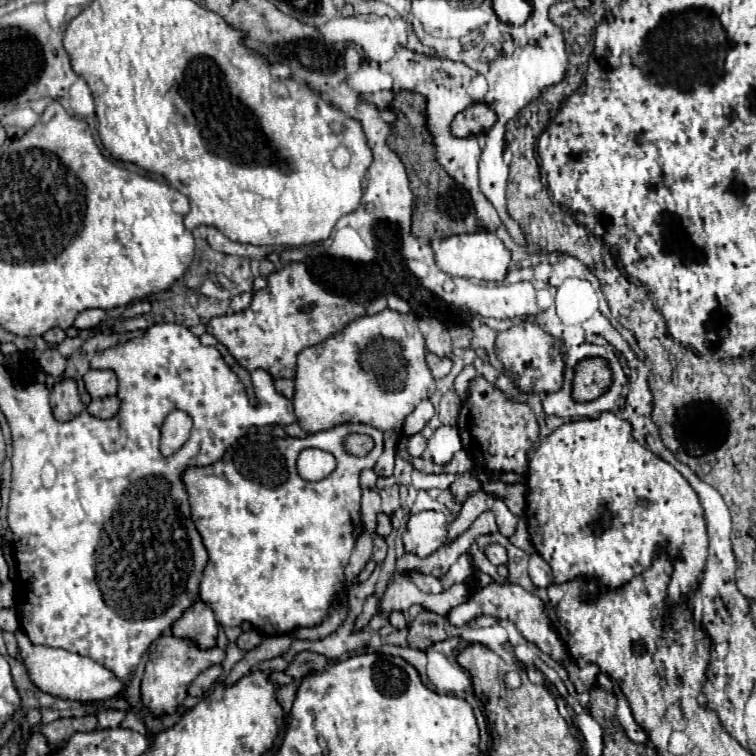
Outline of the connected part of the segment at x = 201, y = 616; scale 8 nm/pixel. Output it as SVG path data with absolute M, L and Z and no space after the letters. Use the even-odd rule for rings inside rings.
M202 599L194 601L180 619L172 625L172 633L176 637L190 637L194 639L200 649L212 649L216 647L216 635L218 635L218 623L214 619L214 611L208 603Z

